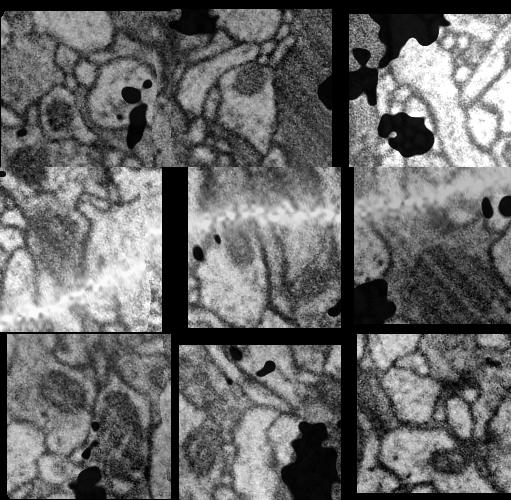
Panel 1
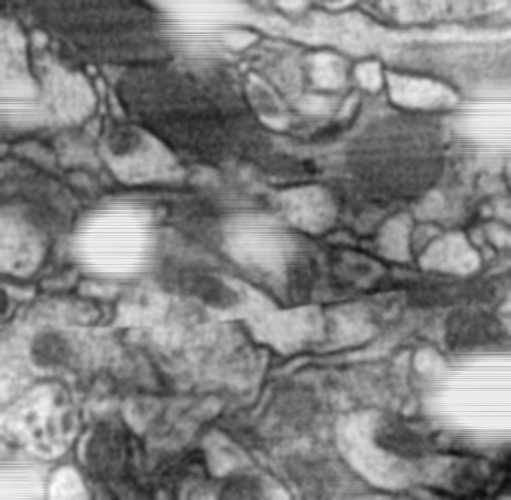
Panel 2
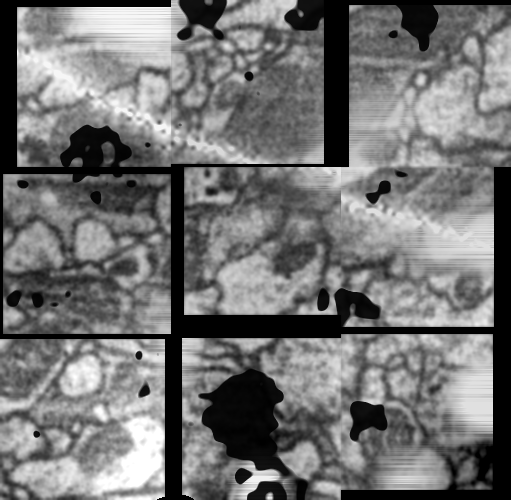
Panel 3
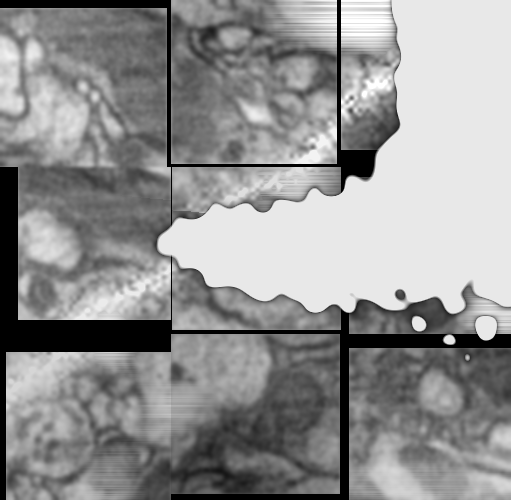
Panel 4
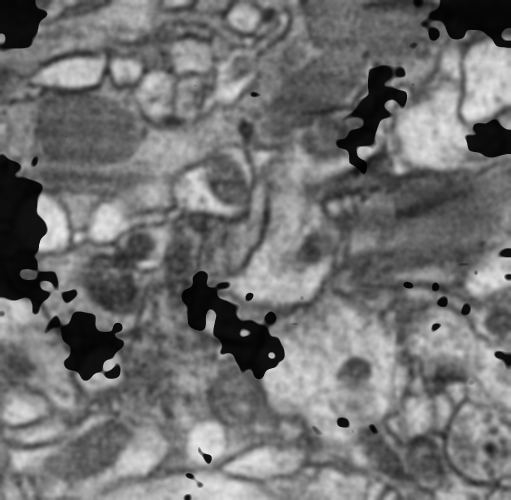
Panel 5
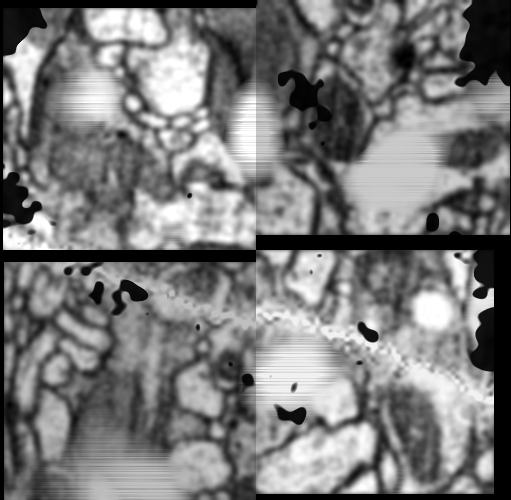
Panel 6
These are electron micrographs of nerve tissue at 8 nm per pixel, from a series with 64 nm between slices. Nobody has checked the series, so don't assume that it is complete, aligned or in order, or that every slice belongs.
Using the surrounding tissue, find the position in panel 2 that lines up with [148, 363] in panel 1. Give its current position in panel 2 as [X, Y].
[275, 409]

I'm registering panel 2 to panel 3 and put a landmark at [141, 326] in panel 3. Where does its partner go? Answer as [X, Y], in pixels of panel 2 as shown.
[378, 321]

